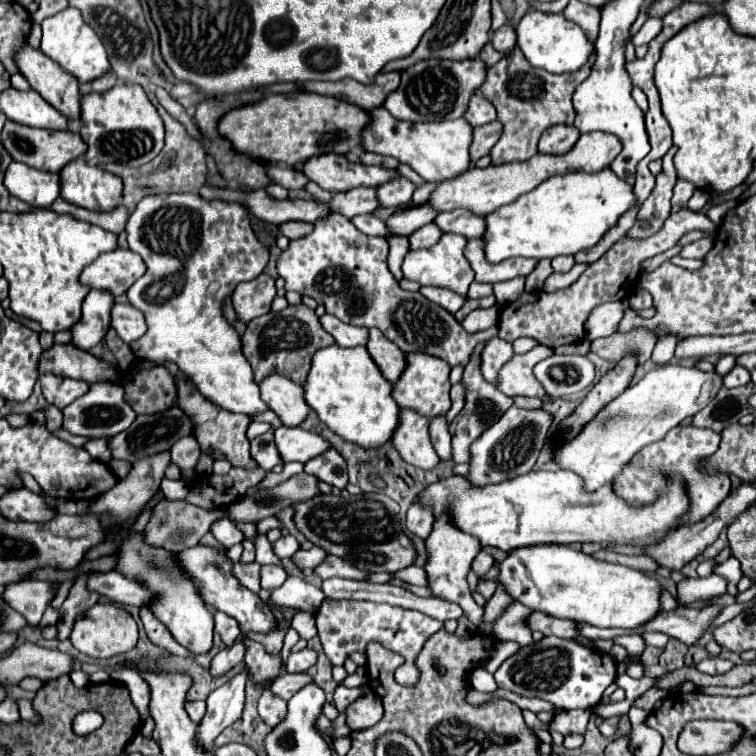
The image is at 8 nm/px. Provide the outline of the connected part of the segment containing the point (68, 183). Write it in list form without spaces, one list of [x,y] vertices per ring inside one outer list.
[[[77,158],[61,172],[61,198],[87,208],[91,212],[115,210],[123,196],[123,184],[119,176],[105,172],[97,166],[87,166],[83,158]]]

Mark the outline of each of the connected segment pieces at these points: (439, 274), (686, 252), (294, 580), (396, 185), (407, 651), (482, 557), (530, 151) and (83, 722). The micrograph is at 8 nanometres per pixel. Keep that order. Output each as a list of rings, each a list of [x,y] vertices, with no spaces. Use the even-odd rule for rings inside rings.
[[[443,234],[441,240],[427,250],[421,252],[407,252],[405,260],[403,260],[403,276],[407,280],[415,280],[421,286],[441,286],[441,288],[449,288],[453,292],[457,292],[459,296],[467,296],[467,288],[473,282],[473,272],[471,266],[465,258],[465,246],[467,246],[467,238],[459,236],[459,234]]]
[[[705,236],[701,240],[695,240],[695,242],[687,244],[687,246],[683,246],[681,256],[683,258],[703,258],[711,250],[711,246],[713,246],[713,238]]]
[[[289,576],[281,588],[271,590],[271,600],[281,606],[307,610],[315,614],[315,608],[319,608],[319,604],[325,600],[325,594],[321,588],[307,584],[303,578]]]
[[[399,176],[399,180],[387,182],[387,184],[377,188],[377,202],[379,202],[379,206],[385,206],[385,208],[407,206],[413,192],[415,192],[413,182]]]
[[[327,598],[315,614],[317,618],[317,636],[323,644],[325,656],[333,664],[343,664],[347,654],[361,652],[367,656],[367,644],[379,642],[383,648],[397,654],[403,654],[405,664],[397,668],[395,680],[399,684],[411,686],[417,682],[415,658],[423,648],[423,644],[443,628],[443,622],[429,618],[417,610],[405,610],[401,606],[393,606],[387,602],[371,602],[371,600],[331,600]]]
[[[479,552],[479,554],[475,556],[473,564],[471,564],[471,570],[477,574],[477,578],[483,578],[483,576],[491,570],[493,562],[495,562],[493,556],[489,556],[489,554],[485,554],[485,552]]]
[[[515,48],[487,70],[487,78],[481,84],[481,92],[493,102],[493,106],[497,108],[499,122],[503,122],[503,136],[491,150],[491,158],[495,166],[529,160],[531,156],[537,154],[539,136],[549,126],[573,124],[575,110],[571,104],[571,96],[577,84],[581,84],[589,76],[595,64],[595,56],[597,54],[593,50],[589,60],[577,72],[549,74],[549,72],[543,72],[541,68],[533,68],[531,64],[527,64],[523,52]]]
[[[85,710],[79,716],[75,716],[75,720],[73,720],[73,728],[75,728],[75,732],[79,736],[91,734],[101,726],[103,726],[103,716],[99,712],[95,712],[95,710]]]

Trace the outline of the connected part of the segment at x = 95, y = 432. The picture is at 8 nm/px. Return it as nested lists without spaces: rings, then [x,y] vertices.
[[[93,382],[87,394],[73,400],[67,408],[63,408],[63,428],[71,434],[87,436],[87,438],[109,438],[131,426],[135,420],[135,412],[123,398],[123,388],[117,382]]]

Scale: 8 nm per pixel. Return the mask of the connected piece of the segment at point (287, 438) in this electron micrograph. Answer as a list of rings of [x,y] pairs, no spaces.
[[[275,428],[275,446],[283,462],[307,462],[313,456],[323,454],[329,448],[329,442],[315,432],[303,428]]]

